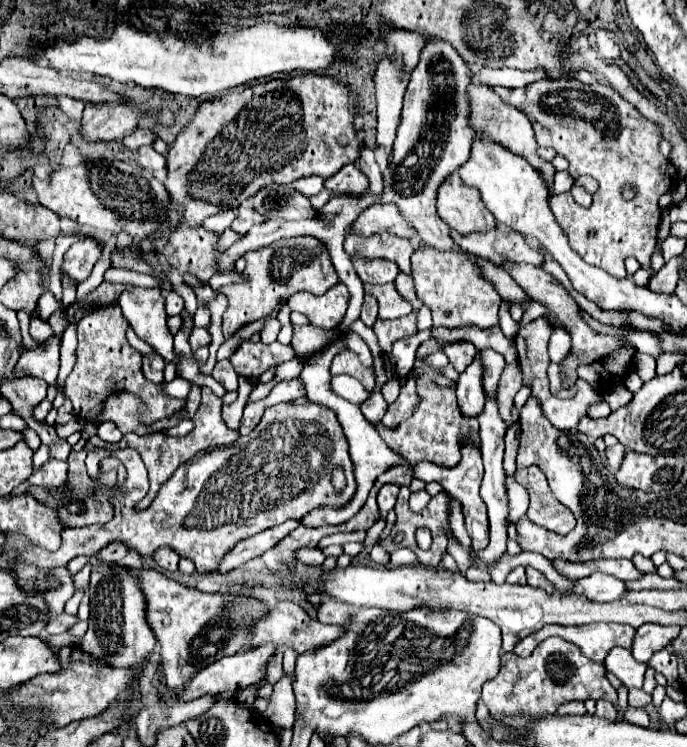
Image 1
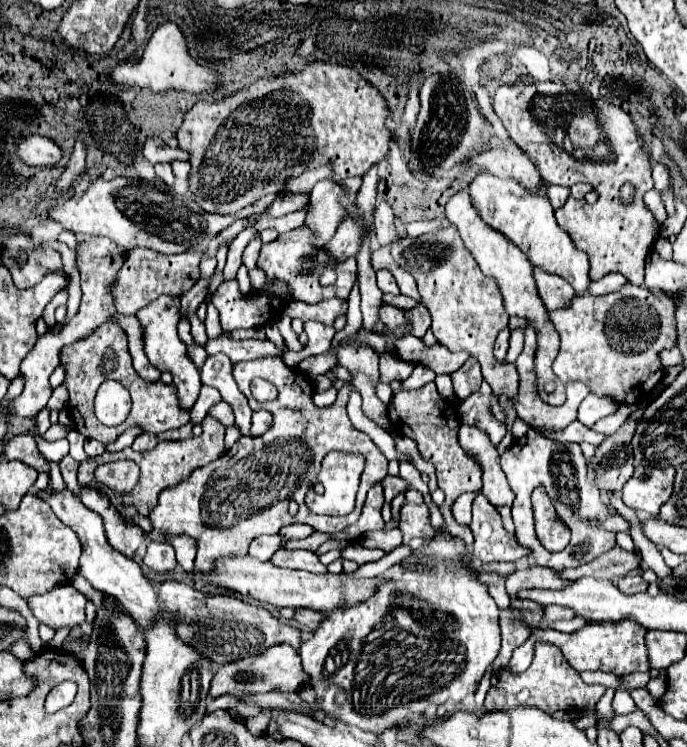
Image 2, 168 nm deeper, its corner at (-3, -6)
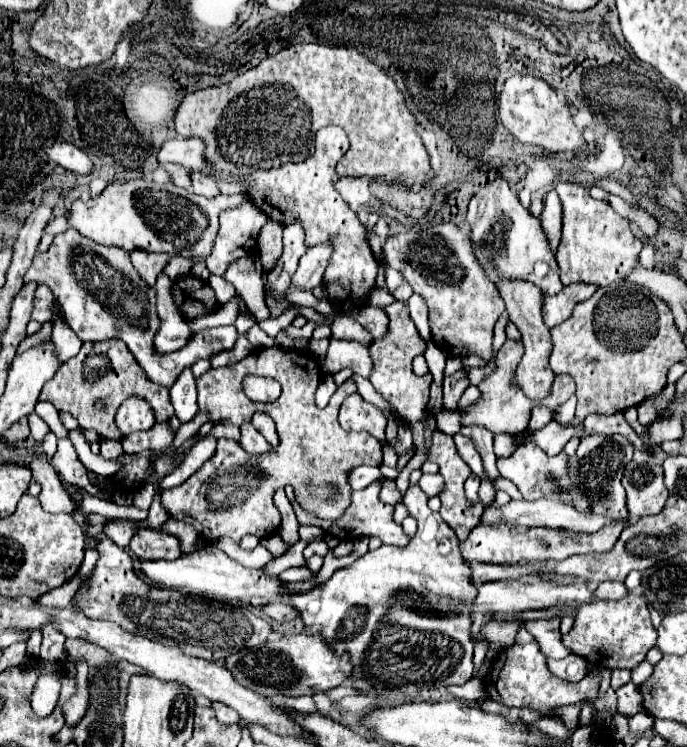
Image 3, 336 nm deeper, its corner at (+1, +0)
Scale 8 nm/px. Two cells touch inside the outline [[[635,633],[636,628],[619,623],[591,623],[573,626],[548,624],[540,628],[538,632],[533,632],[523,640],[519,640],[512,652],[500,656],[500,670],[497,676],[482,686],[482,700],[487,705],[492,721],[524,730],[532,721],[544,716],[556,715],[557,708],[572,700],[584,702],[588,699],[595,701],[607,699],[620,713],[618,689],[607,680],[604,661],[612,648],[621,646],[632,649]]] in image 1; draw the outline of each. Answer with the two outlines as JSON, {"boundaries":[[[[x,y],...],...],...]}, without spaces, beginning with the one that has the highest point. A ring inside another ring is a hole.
{"boundaries":[[[[591,623],[587,625],[573,626],[548,624],[543,626],[543,628],[540,628],[538,632],[533,632],[529,636],[523,638],[523,640],[519,640],[518,644],[515,644],[512,653],[521,657],[529,656],[531,652],[533,652],[533,650],[539,646],[539,644],[543,643],[543,640],[550,637],[558,637],[559,639],[566,640],[566,642],[572,642],[572,644],[579,646],[580,651],[583,652],[584,656],[587,656],[587,659],[604,663],[605,658],[607,658],[607,655],[609,655],[612,648],[621,646],[632,649],[635,633],[636,628],[619,623]]],[[[550,637],[543,640],[529,656],[516,656],[512,652],[502,654],[499,673],[482,686],[482,700],[493,722],[521,730],[532,721],[556,715],[557,708],[572,700],[607,699],[620,713],[618,689],[610,684],[605,673],[604,663],[587,659],[579,646]]]]}

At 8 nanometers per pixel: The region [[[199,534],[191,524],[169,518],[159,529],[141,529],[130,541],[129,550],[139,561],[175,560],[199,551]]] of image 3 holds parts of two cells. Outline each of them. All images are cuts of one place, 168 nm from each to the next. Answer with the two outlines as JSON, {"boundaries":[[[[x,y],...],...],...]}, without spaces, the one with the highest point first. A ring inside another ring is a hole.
{"boundaries":[[[[169,518],[169,520],[166,520],[166,522],[160,526],[159,530],[177,538],[183,555],[189,555],[199,551],[199,534],[191,524]]],[[[141,529],[130,541],[129,550],[139,561],[175,560],[183,556],[179,541],[175,536],[159,529]]]]}

